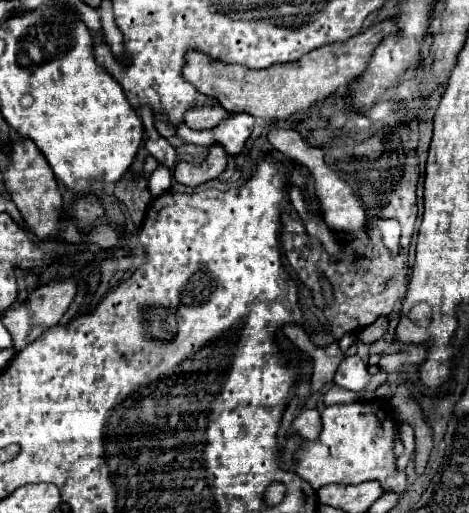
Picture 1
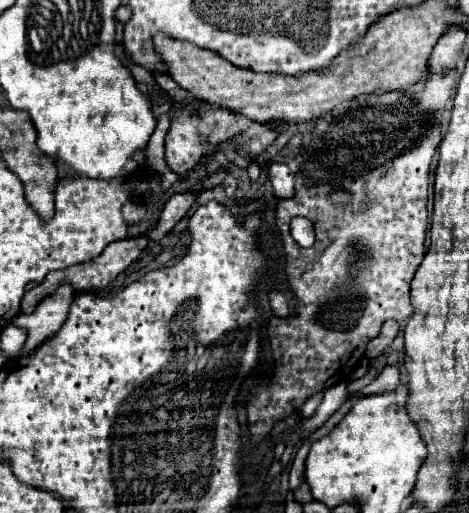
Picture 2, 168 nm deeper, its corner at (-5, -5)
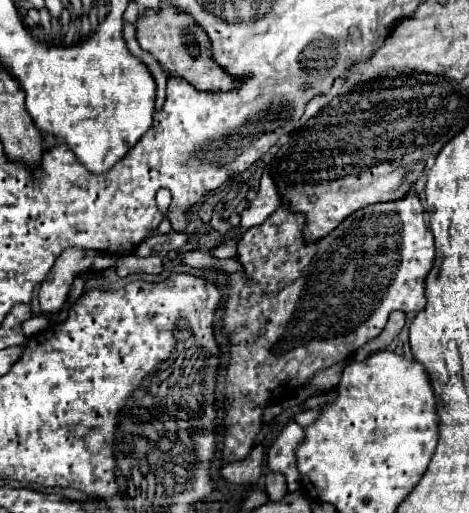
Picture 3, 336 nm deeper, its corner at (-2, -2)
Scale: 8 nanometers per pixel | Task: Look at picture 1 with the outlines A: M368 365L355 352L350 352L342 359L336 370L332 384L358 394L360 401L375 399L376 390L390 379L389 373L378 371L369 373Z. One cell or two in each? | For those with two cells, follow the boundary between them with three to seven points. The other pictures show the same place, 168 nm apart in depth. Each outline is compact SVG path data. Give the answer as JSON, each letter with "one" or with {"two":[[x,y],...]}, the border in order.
{"A":"one"}

